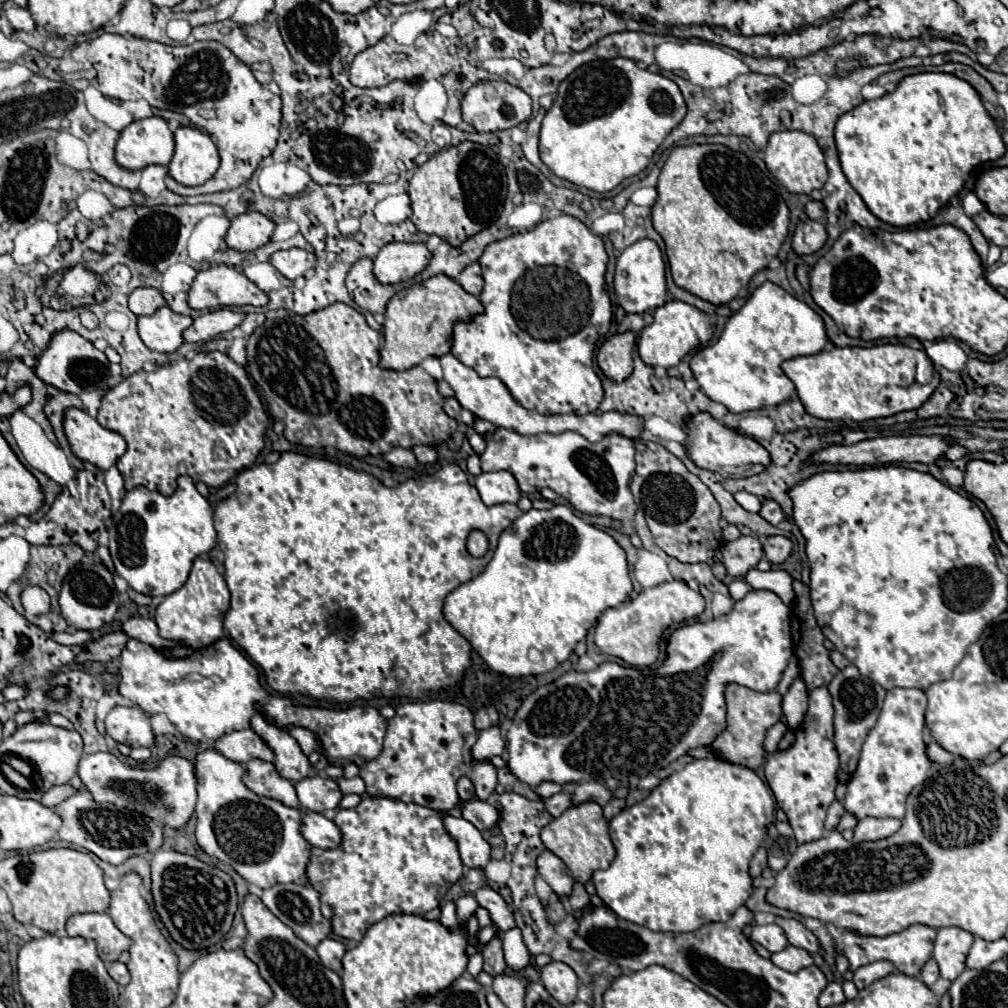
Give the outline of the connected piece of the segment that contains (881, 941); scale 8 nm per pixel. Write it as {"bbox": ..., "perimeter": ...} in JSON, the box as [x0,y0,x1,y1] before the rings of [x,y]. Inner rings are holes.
{"bbox":[841,924,935,976],"perimeter":[[[913,924],[903,932],[891,934],[891,936],[859,936],[855,932],[845,930],[841,934],[841,944],[843,944],[843,954],[849,958],[851,970],[857,970],[859,966],[877,962],[877,960],[891,960],[899,972],[907,974],[907,976],[919,976],[921,966],[931,958],[931,948],[935,944],[935,928],[929,928],[925,924]]]}

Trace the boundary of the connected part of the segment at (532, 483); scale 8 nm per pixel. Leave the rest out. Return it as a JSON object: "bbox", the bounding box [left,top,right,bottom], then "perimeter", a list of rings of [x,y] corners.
{"bbox":[479,428,637,520],"perimeter":[[[497,428],[491,436],[485,436],[485,442],[487,448],[479,456],[481,468],[485,472],[511,472],[525,494],[551,488],[555,494],[567,498],[579,512],[603,514],[615,520],[633,518],[637,512],[629,490],[635,472],[635,448],[631,438],[611,434],[599,442],[589,442],[579,432],[571,430],[561,434],[521,436],[513,430]]]}

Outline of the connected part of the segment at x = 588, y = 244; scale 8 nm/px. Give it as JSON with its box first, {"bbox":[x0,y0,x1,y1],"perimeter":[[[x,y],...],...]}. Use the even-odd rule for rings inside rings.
{"bbox":[451,214,611,414],"perimeter":[[[555,214],[539,222],[533,230],[517,232],[503,240],[491,242],[479,258],[485,286],[479,294],[485,306],[483,314],[471,320],[459,320],[453,328],[451,354],[479,376],[495,376],[505,382],[515,400],[539,414],[589,414],[599,408],[603,400],[603,386],[593,368],[593,352],[599,336],[605,336],[611,326],[611,300],[605,290],[607,252],[601,236],[595,236],[581,220],[569,214]],[[569,248],[573,256],[591,256],[581,264],[569,264],[565,256],[555,256]]]}

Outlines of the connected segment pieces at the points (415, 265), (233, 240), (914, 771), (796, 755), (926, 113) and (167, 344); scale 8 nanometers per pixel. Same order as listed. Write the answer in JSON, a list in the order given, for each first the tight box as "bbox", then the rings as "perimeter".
[{"bbox":[373,242,431,284],"perimeter":[[[389,242],[385,244],[373,260],[373,274],[381,284],[397,284],[403,280],[411,280],[413,276],[421,274],[427,264],[431,262],[431,252],[423,242]]]},{"bbox":[227,212,275,252],"perimeter":[[[247,212],[231,220],[227,232],[227,244],[235,250],[247,252],[265,246],[275,232],[275,222],[261,212]]]},{"bbox":[843,688,931,820],"perimeter":[[[893,688],[887,692],[879,720],[873,726],[873,730],[867,734],[859,766],[849,780],[849,790],[843,800],[845,810],[853,814],[857,820],[867,816],[873,818],[905,816],[907,796],[915,786],[927,780],[927,772],[931,768],[931,760],[927,756],[927,746],[923,740],[925,710],[927,710],[927,696],[923,690]]]},{"bbox":[765,688,839,844],"perimeter":[[[815,688],[809,694],[809,710],[803,718],[803,722],[799,724],[799,728],[795,730],[795,742],[781,754],[771,754],[767,758],[765,764],[765,778],[769,788],[775,794],[777,806],[787,814],[787,820],[795,832],[795,838],[799,844],[803,842],[811,842],[823,836],[825,828],[823,828],[823,820],[827,814],[829,804],[835,800],[835,788],[839,782],[839,754],[835,752],[835,728],[831,724],[835,710],[831,708],[831,694],[827,692],[827,688]]]},{"bbox":[835,72,1005,226],"perimeter":[[[945,72],[905,76],[893,92],[865,100],[861,106],[845,112],[835,124],[835,142],[849,184],[857,190],[867,208],[891,226],[909,226],[933,218],[935,212],[963,188],[969,172],[977,164],[997,160],[1005,154],[1005,144],[995,120],[987,116],[977,90],[967,80]]]},{"bbox":[137,306,191,352],"perimeter":[[[161,306],[149,316],[137,318],[137,330],[147,348],[157,352],[175,352],[183,344],[181,332],[191,326],[191,318],[173,312],[169,306]]]}]

